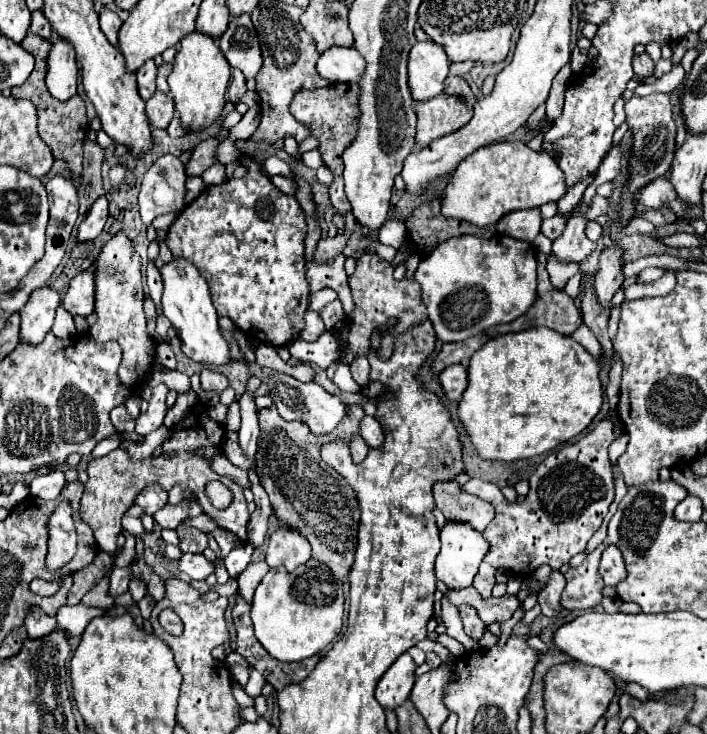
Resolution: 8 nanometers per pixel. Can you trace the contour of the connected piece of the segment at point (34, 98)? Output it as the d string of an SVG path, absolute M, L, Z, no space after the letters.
M28 33L26 39L22 41L24 49L28 53L34 55L36 59L36 67L30 75L30 79L20 85L20 87L14 87L12 89L12 97L18 97L18 99L30 99L36 107L38 107L38 127L40 127L40 135L44 135L44 141L52 147L52 153L56 155L56 159L62 159L68 163L68 169L72 171L72 181L76 185L76 189L80 189L80 183L82 183L82 147L84 147L84 139L86 139L86 127L88 127L88 121L86 121L86 107L81 97L76 94L70 98L67 102L58 101L58 99L52 99L52 95L48 93L48 87L44 83L46 79L46 59L48 59L48 53L50 53L50 47L52 43L44 37L38 37L34 33Z

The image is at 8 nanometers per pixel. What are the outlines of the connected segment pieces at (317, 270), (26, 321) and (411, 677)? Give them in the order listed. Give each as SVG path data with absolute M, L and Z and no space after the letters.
M338 255L332 261L326 261L322 265L316 265L314 261L308 262L306 279L312 291L332 287L344 305L344 313L348 315L348 311L352 311L352 297L350 297L350 287L348 287L348 275L344 271L344 259L346 259L344 255Z
M40 287L22 307L22 325L20 325L20 341L26 343L42 343L44 335L52 329L52 321L56 309L60 307L60 293L52 287Z
M404 653L396 659L388 673L380 679L376 687L376 699L384 709L400 707L408 697L416 681L416 663L414 659Z

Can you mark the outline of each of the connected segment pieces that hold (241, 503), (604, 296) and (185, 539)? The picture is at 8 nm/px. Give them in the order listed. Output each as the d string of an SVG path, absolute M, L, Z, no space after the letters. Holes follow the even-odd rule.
M196 405L174 427L172 439L164 441L164 451L166 453L174 453L174 455L168 457L166 453L162 453L158 459L144 459L142 463L132 463L124 449L114 449L114 451L110 451L108 455L104 455L100 459L92 459L88 463L88 469L86 469L90 479L84 485L86 489L84 489L84 495L82 495L80 515L94 529L98 547L102 551L110 553L110 555L114 555L118 551L116 541L118 541L118 535L122 533L122 525L120 525L122 515L134 503L136 495L150 483L160 483L166 491L170 491L174 483L180 483L182 489L190 487L208 517L212 517L222 529L228 529L228 531L236 533L238 539L246 541L246 529L248 529L250 513L248 513L248 507L246 507L246 499L242 495L242 487L236 485L230 477L222 477L222 475L214 473L210 469L208 461L206 461L210 455L222 451L222 437L224 437L224 427L208 417L206 407ZM210 481L222 481L232 491L234 499L226 509L216 509L210 503L210 499L206 495L206 483L210 483Z
M610 247L600 255L600 271L594 279L594 289L602 309L610 309L616 289L624 283L624 277L620 273L620 257L622 251L616 247Z
M182 521L178 527L176 527L176 533L180 537L180 549L182 551L188 551L188 553L202 553L206 547L208 547L208 539L202 531L194 529L194 527L186 527L186 523Z

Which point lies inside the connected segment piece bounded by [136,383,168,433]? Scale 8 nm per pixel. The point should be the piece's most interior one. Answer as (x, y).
(157, 408)

